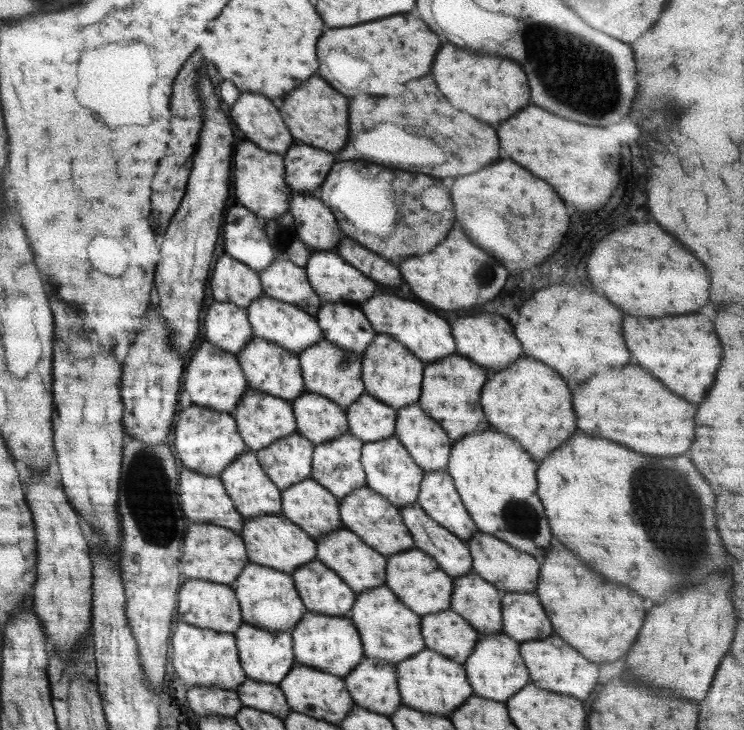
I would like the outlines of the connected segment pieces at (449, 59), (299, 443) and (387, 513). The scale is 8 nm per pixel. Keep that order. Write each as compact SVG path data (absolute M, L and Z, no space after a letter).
M445 44L439 48L433 60L431 76L437 82L439 92L447 98L447 102L453 108L459 108L461 112L467 112L469 116L475 116L477 120L487 124L497 124L501 120L507 120L519 108L525 108L529 104L527 80L521 68L505 58L467 54L463 50L457 50L453 44Z
M293 433L253 453L267 478L281 491L310 476L312 450L306 438Z
M361 487L338 499L339 514L342 528L355 532L367 546L375 548L381 556L391 557L396 553L414 548L413 540L408 530L403 526L399 508L391 504L380 494L370 488Z

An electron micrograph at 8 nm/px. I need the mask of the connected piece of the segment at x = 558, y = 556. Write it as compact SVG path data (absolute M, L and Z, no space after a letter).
M551 550L545 556L539 570L537 598L547 612L552 632L597 666L625 656L645 618L643 600L639 596L625 586L601 582L595 572L587 570L583 562L567 550Z

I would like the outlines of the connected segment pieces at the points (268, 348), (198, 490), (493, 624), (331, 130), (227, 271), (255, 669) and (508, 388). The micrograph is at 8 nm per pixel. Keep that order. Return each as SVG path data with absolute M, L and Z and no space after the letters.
M252 337L235 357L243 371L248 388L288 402L305 392L297 354L279 348L262 338Z
M182 468L178 474L178 498L181 500L181 510L190 522L205 522L227 528L239 536L241 532L241 516L235 512L235 507L223 488L217 476L203 476L197 472Z
M477 574L453 578L451 610L463 617L479 637L502 633L499 594Z
M313 76L289 92L289 96L281 102L279 114L283 122L287 122L291 136L303 144L311 144L313 148L333 154L343 150L347 142L347 98L329 88L321 78Z
M227 254L215 262L208 283L215 301L231 303L239 308L246 309L262 294L258 273Z
M242 622L233 636L241 668L249 680L259 680L265 684L279 684L283 680L283 676L291 670L293 656L291 656L291 636L289 634L285 634L285 632L269 634L269 632L257 630L254 626Z
M521 358L515 364L511 364L509 368L493 374L491 380L489 380L488 375L480 396L481 410L483 410L491 429L495 428L497 432L503 432L503 434L511 436L513 440L517 440L521 444L521 448L535 462L541 462L551 450L559 448L559 444L563 444L575 432L575 416L573 416L573 410L571 410L569 390L565 388L563 380L555 372L551 372L551 368L539 364L537 360Z

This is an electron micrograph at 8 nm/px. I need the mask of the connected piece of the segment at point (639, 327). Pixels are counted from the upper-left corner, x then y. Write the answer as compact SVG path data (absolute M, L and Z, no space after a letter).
M625 316L623 338L631 356L635 356L635 362L651 376L655 376L667 390L675 392L689 404L703 402L707 388L711 388L713 384L721 358L721 346L713 332L713 324L707 316L665 316L659 320Z

